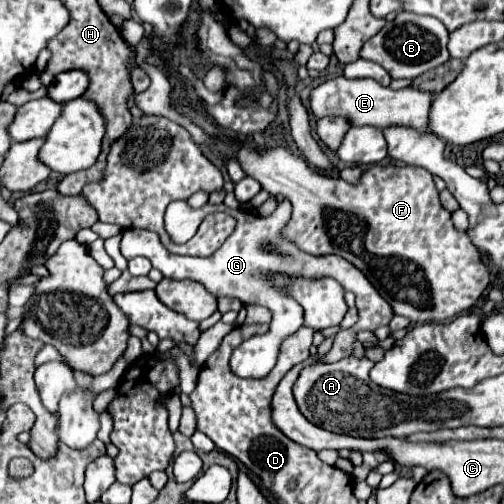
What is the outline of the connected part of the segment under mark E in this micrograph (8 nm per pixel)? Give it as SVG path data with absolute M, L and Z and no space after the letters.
M337 76L315 86L309 94L309 102L311 112L317 120L325 116L341 116L351 126L365 126L365 124L375 128L409 126L415 130L425 130L425 118L429 114L433 94L425 94L415 88L391 90L375 80L349 80L345 76Z

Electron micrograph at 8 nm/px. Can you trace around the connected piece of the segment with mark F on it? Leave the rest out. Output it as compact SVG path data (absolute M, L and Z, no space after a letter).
M241 148L239 154L237 154L237 160L241 162L243 170L247 172L247 176L251 178L257 178L257 182L261 182L263 190L271 192L275 198L289 198L289 202L293 204L293 214L291 214L291 220L287 222L285 230L281 232L283 238L287 238L289 242L293 242L295 246L299 246L301 250L309 252L309 254L337 254L345 260L349 260L353 266L357 266L367 278L369 282L377 288L377 292L391 304L393 312L399 314L399 316L405 316L409 318L411 322L417 322L417 324L425 324L425 322L445 322L445 320L451 320L463 312L467 312L469 308L475 306L475 302L479 300L479 296L483 294L483 290L489 286L489 272L485 270L485 266L481 266L479 262L479 254L477 250L473 250L471 242L469 242L469 236L465 232L459 232L455 230L453 222L451 222L451 214L449 210L445 210L439 202L439 192L435 188L435 182L433 182L433 176L419 168L419 166L371 166L363 172L361 176L361 182L357 186L353 184L347 184L345 180L341 178L331 178L331 176L325 176L325 174L319 174L317 170L313 170L313 166L309 166L303 158L299 158L295 152L291 150L285 150L285 148L263 148L261 152L253 152L249 148Z

